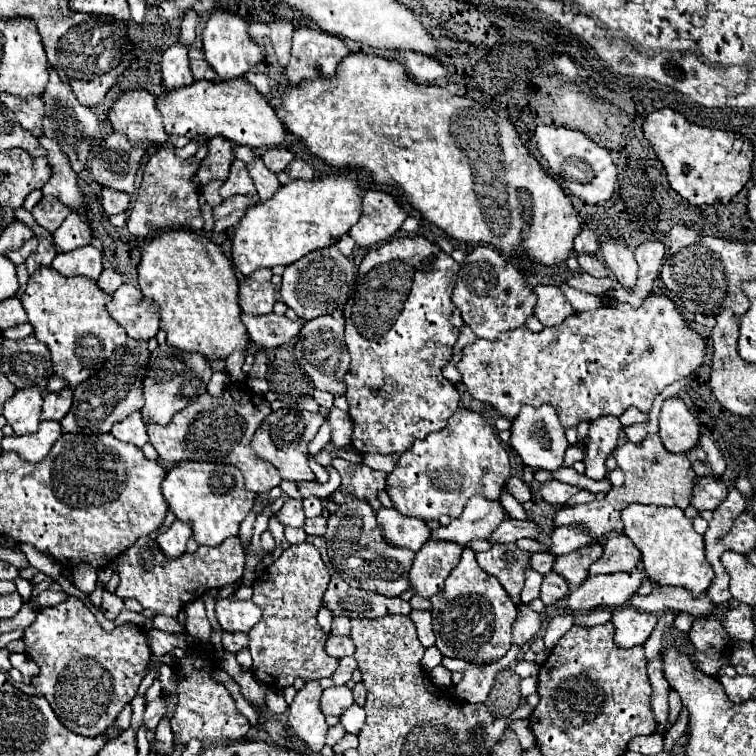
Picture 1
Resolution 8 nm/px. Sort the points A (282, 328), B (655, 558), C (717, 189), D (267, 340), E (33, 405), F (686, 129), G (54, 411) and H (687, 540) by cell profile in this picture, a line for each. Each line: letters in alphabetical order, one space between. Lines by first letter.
A D
B H
C F
E
G

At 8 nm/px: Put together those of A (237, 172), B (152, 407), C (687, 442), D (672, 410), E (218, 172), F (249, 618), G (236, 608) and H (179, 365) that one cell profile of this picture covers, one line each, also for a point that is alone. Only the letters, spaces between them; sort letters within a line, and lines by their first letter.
A
B H
C D
E
F G

